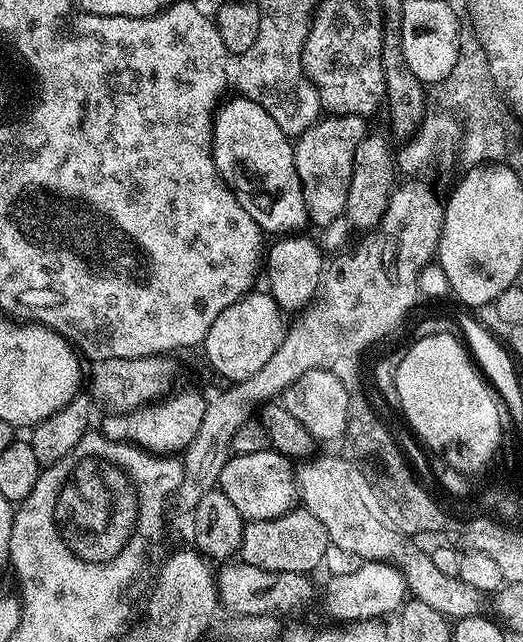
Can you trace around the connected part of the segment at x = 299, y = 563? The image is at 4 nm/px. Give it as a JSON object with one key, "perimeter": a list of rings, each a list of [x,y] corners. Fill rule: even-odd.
{"perimeter":[[[294,506],[278,518],[247,521],[238,556],[243,563],[258,566],[258,570],[312,574],[315,568],[323,565],[328,544],[327,532],[321,522],[310,514],[310,510]]]}

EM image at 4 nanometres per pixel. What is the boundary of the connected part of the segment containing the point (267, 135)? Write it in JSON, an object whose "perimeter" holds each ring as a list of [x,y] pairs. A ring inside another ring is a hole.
{"perimeter":[[[239,94],[233,100],[219,105],[212,121],[212,157],[220,177],[238,198],[242,210],[254,218],[260,231],[265,234],[296,234],[305,223],[309,223],[308,204],[304,201],[304,188],[300,178],[294,154],[293,141],[258,106],[258,102],[248,100]]]}

